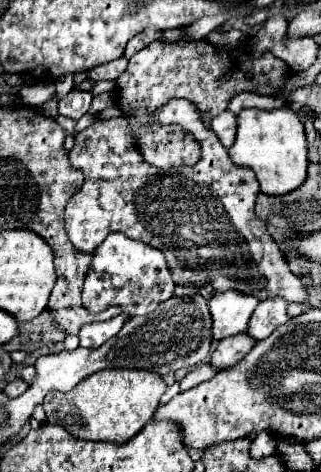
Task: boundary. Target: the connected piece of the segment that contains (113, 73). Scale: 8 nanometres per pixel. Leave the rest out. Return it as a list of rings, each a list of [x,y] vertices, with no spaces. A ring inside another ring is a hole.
[[[117,58],[113,62],[105,62],[93,70],[89,70],[91,80],[113,80],[119,78],[127,70],[127,58]]]

